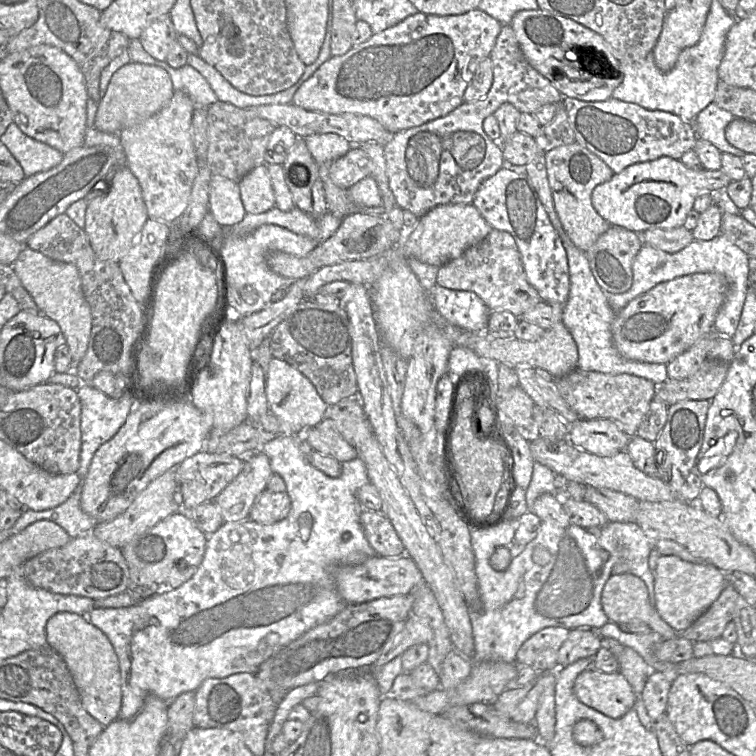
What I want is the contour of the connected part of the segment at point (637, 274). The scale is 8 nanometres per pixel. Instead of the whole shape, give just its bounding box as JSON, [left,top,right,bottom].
[606,233,749,338]

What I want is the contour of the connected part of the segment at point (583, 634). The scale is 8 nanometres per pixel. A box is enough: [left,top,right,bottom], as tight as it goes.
[556,628,602,668]

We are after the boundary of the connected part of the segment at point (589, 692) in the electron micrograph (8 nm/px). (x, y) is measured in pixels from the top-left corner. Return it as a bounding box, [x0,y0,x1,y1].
[573,667,638,719]

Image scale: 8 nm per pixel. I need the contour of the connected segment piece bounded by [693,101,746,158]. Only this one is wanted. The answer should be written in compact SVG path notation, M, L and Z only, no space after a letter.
M714 101L698 113L693 126L699 139L713 144L723 153L744 157L746 153L732 146L725 138L725 128L735 117L720 108Z

